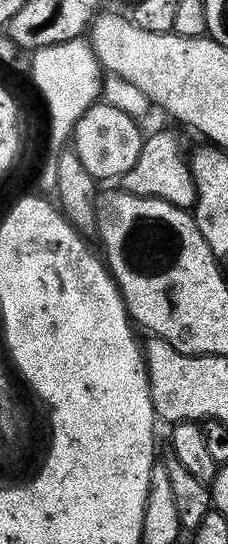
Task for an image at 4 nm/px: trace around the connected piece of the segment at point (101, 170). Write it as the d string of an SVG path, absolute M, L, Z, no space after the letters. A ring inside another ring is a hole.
M104 101L93 103L74 126L71 147L78 155L79 161L87 173L93 175L97 181L102 179L116 180L126 175L135 165L139 157L139 149L143 142L143 131L137 128L138 120Z

